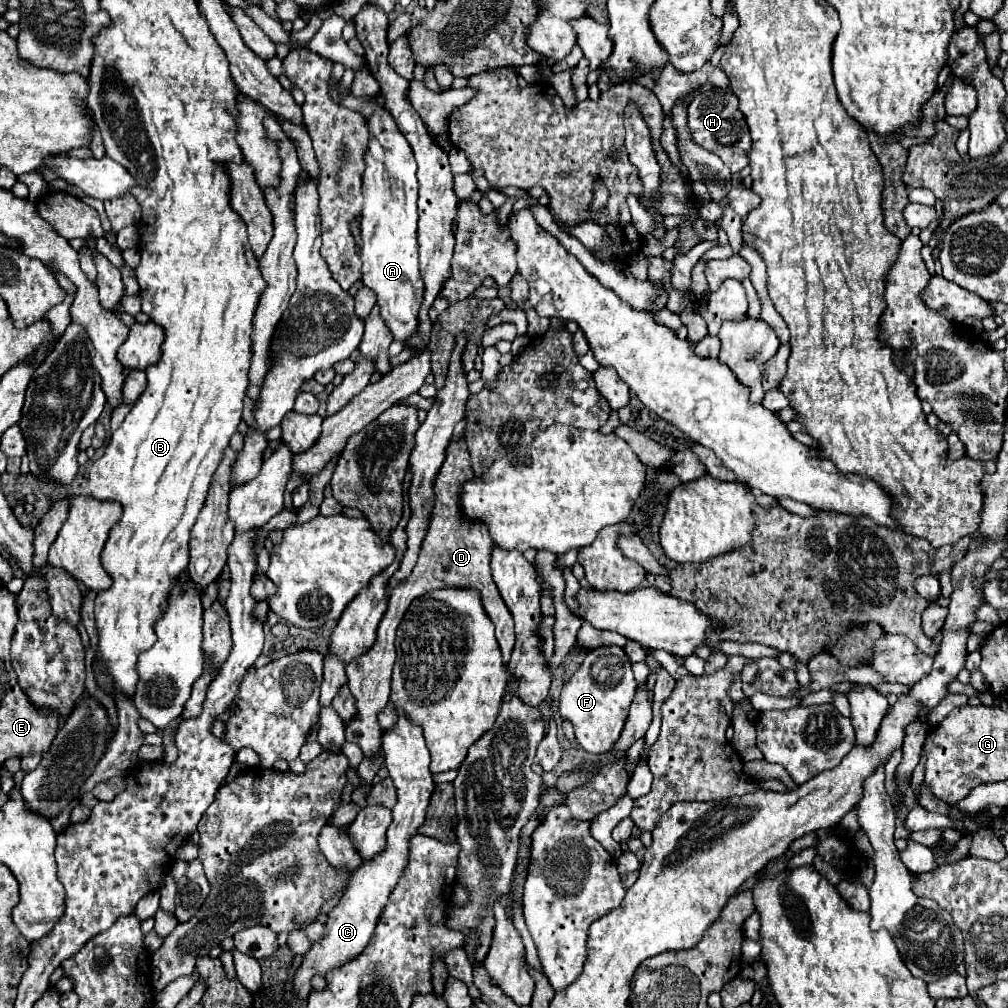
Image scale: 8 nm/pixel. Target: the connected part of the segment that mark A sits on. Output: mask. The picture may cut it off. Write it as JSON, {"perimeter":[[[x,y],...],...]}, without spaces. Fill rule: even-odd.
{"perimeter":[[[385,109],[373,111],[365,119],[371,139],[365,153],[363,171],[363,211],[361,211],[361,261],[363,283],[375,291],[381,317],[399,341],[407,341],[417,329],[417,311],[423,301],[423,281],[419,275],[417,245],[417,177],[415,159],[407,139],[397,129],[395,119]]]}

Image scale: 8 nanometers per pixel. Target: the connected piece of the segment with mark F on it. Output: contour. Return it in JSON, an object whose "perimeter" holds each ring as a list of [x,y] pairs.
{"perimeter":[[[617,645],[591,649],[579,669],[573,673],[571,681],[565,683],[559,697],[559,711],[575,727],[575,739],[583,751],[593,755],[603,755],[613,751],[615,741],[621,735],[621,729],[627,719],[629,705],[633,701],[637,683],[631,671],[631,661],[625,651]]]}

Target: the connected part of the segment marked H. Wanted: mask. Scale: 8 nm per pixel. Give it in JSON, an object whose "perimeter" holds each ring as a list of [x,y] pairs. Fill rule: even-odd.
{"perimeter":[[[707,87],[697,93],[697,97],[693,97],[693,101],[689,103],[689,129],[693,133],[693,141],[719,155],[733,173],[749,165],[747,151],[751,149],[751,137],[745,117],[737,107],[737,95],[733,91],[721,87]]]}

